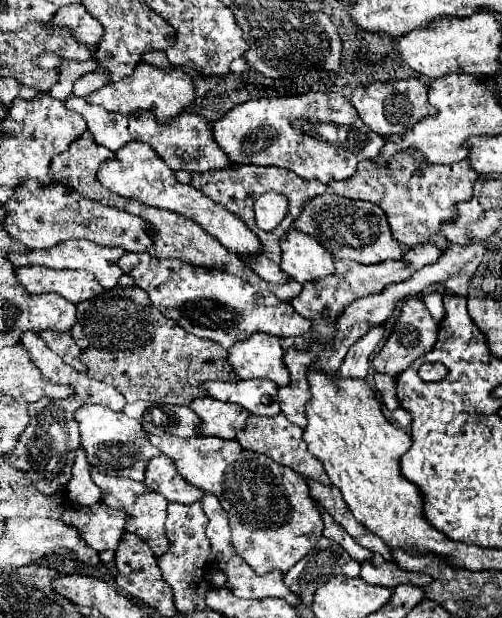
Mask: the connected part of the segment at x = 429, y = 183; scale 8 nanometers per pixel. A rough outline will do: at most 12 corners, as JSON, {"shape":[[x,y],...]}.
{"shape":[[401,150],[331,190],[383,208],[393,238],[447,250],[441,224],[473,196],[469,160]]}

